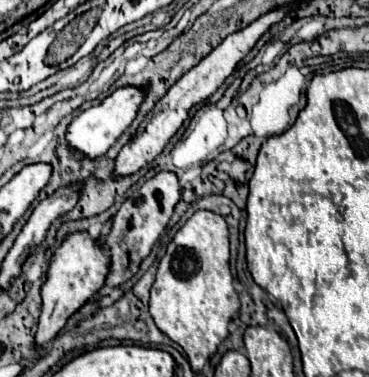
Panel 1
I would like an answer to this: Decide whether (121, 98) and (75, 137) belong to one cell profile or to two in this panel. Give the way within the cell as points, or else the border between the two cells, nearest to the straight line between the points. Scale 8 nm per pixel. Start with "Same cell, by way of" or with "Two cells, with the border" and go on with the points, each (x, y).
Same cell, by way of (89, 136)

